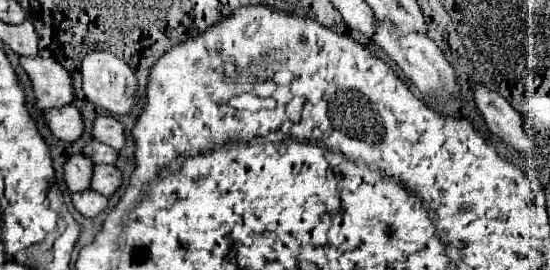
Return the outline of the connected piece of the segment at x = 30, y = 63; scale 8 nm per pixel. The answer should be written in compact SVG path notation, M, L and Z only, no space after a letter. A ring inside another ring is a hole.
M19 58L21 68L31 80L35 92L35 106L43 108L61 108L73 100L71 76L69 72L51 58Z

